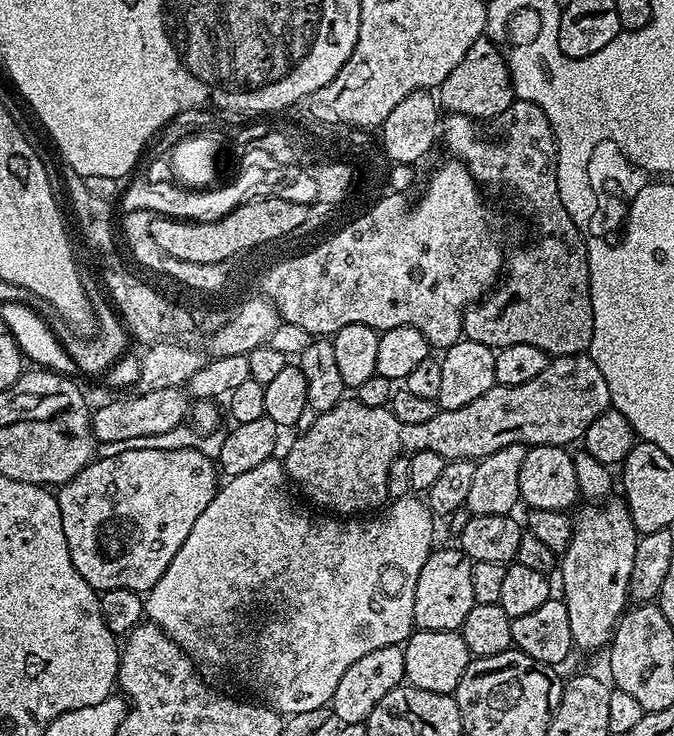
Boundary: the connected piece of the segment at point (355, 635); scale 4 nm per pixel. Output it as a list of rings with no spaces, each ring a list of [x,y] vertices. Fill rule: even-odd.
[[[276,458],[262,462],[262,466],[254,466],[254,470],[246,474],[225,479],[217,487],[210,506],[206,506],[206,510],[202,510],[202,515],[198,517],[198,522],[194,522],[186,542],[182,542],[182,550],[174,554],[174,562],[166,566],[166,574],[158,578],[156,585],[147,592],[144,601],[145,617],[151,623],[157,624],[201,669],[213,668],[216,672],[228,672],[233,668],[238,675],[248,676],[249,686],[260,691],[259,699],[285,717],[306,714],[306,710],[329,707],[334,690],[338,690],[338,682],[342,682],[342,674],[346,674],[346,670],[350,670],[350,666],[354,666],[358,658],[382,646],[403,645],[412,635],[416,623],[414,586],[418,586],[418,574],[422,574],[422,566],[426,566],[426,558],[434,550],[431,542],[434,517],[419,495],[409,494],[393,499],[383,511],[376,514],[381,516],[364,520],[368,518],[329,518],[311,507],[303,508],[292,501],[288,488],[290,489],[290,484],[286,479],[284,465]]]

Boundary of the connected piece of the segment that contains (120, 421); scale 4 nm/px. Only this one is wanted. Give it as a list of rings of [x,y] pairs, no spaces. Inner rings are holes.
[[[163,388],[149,392],[124,394],[121,400],[108,400],[90,416],[90,431],[97,445],[110,442],[130,442],[130,438],[150,438],[181,427],[188,416],[190,397],[178,388]]]

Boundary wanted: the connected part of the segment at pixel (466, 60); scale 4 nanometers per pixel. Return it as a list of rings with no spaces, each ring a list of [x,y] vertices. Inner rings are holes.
[[[487,35],[478,37],[474,46],[466,50],[462,62],[458,62],[458,66],[446,74],[438,89],[438,103],[445,113],[462,114],[477,122],[495,121],[512,105],[513,99],[508,62],[500,45],[489,40]]]

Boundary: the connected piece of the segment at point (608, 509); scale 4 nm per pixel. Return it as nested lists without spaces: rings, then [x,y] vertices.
[[[609,498],[584,507],[588,508],[575,513],[570,546],[562,554],[558,573],[564,587],[562,599],[566,614],[570,614],[573,645],[579,651],[581,648],[584,652],[592,652],[595,648],[603,649],[611,641],[619,619],[626,611],[638,533],[623,499]]]

